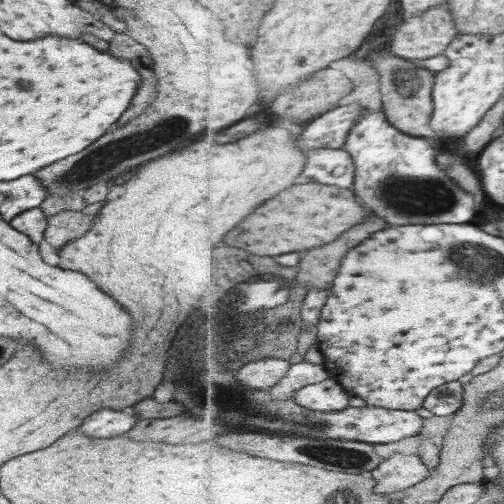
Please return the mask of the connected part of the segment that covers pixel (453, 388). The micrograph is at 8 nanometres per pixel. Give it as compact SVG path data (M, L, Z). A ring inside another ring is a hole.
M459 381L449 382L436 388L426 399L425 408L436 415L450 416L465 405L465 384Z

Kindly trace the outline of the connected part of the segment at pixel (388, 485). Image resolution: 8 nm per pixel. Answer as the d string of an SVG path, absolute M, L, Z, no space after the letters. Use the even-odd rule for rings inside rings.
M394 454L371 474L379 480L376 488L378 495L388 495L406 491L424 482L432 473L433 470L420 454Z

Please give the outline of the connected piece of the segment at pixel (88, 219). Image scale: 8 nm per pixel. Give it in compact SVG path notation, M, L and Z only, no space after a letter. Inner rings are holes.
M63 211L48 216L46 240L57 250L72 239L81 238L94 224L96 217L81 211Z

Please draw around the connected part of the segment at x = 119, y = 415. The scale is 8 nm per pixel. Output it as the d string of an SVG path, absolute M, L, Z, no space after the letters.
M102 408L86 418L78 430L92 438L112 438L128 432L138 422L137 416L128 410Z

